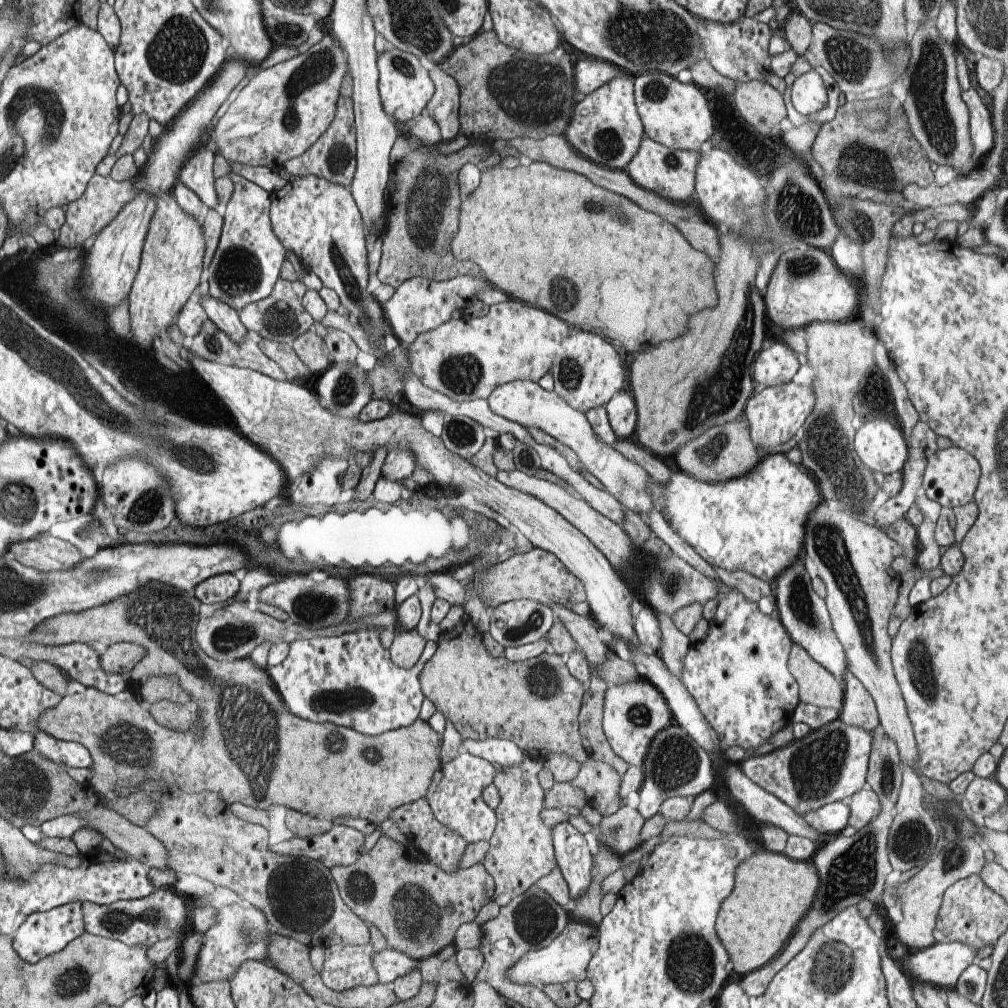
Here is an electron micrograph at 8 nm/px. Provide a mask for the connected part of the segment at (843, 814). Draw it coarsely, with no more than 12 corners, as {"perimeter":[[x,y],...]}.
{"perimeter":[[847,800],[804,814],[818,834],[839,835],[848,826]]}

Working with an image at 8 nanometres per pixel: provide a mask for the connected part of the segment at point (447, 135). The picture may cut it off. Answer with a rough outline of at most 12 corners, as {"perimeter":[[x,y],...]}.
{"perimeter":[[430,65],[426,106],[444,142],[459,136],[459,85]]}

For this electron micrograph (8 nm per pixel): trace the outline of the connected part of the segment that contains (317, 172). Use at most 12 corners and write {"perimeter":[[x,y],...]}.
{"perimeter":[[353,100],[309,151],[285,163],[288,179],[314,174],[350,187],[357,166]]}

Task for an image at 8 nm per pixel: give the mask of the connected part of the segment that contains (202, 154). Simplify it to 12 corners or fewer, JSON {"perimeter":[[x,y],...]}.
{"perimeter":[[204,144],[178,176],[202,200],[219,206],[213,176],[214,150]]}

